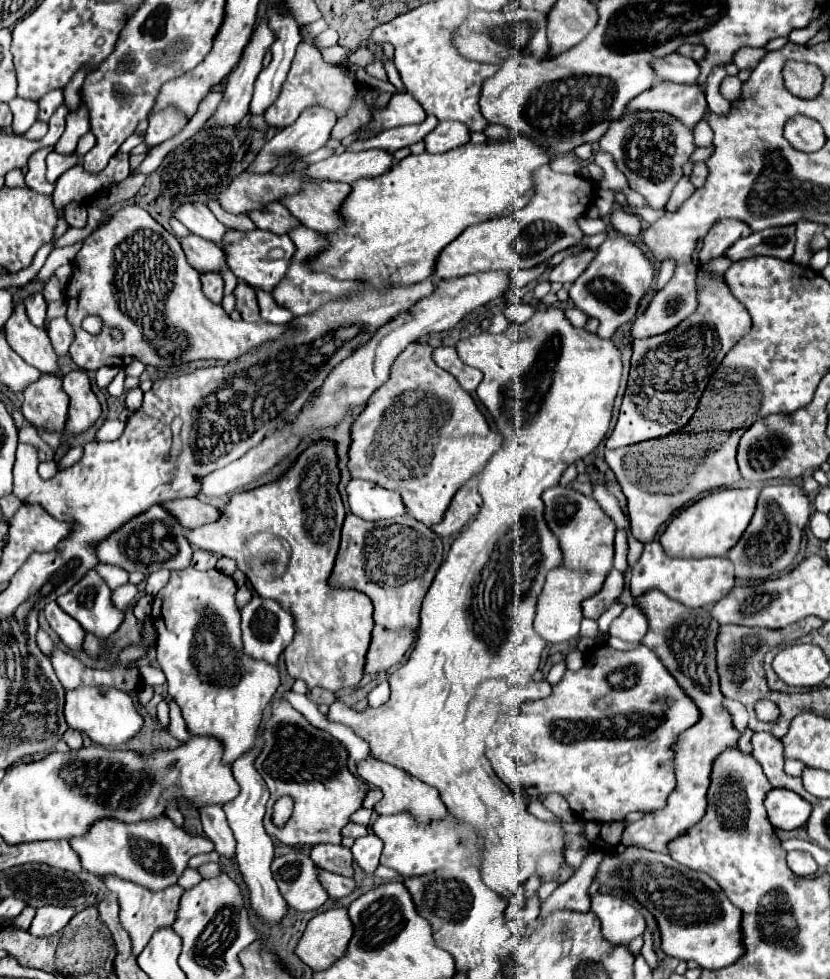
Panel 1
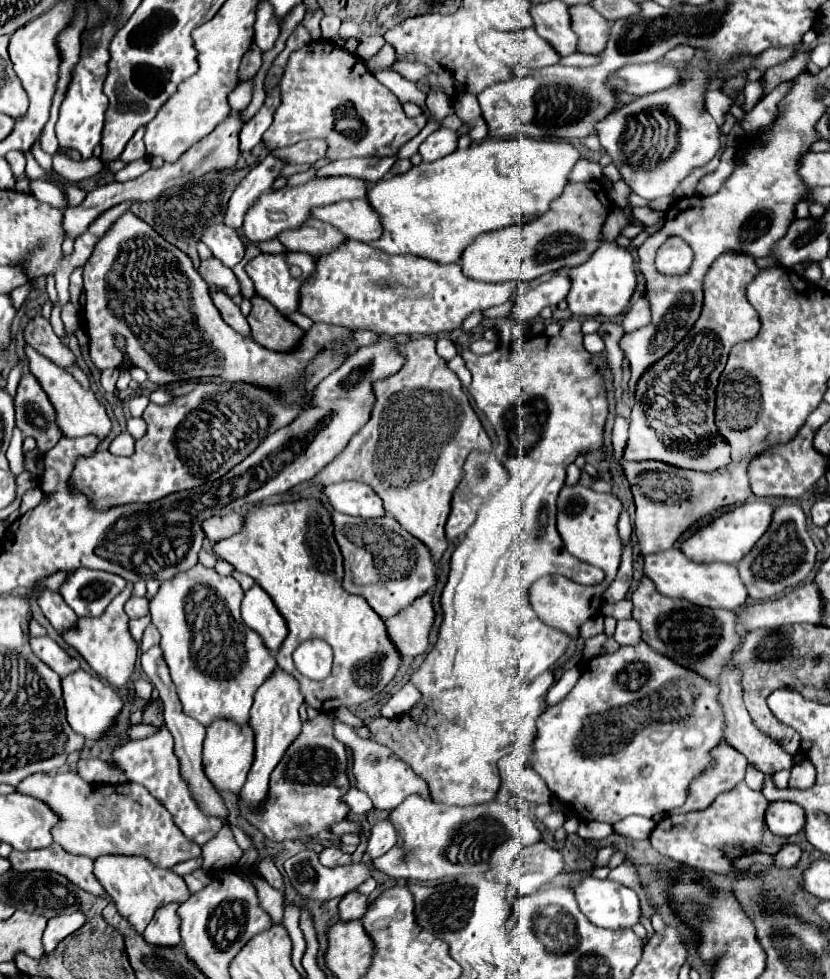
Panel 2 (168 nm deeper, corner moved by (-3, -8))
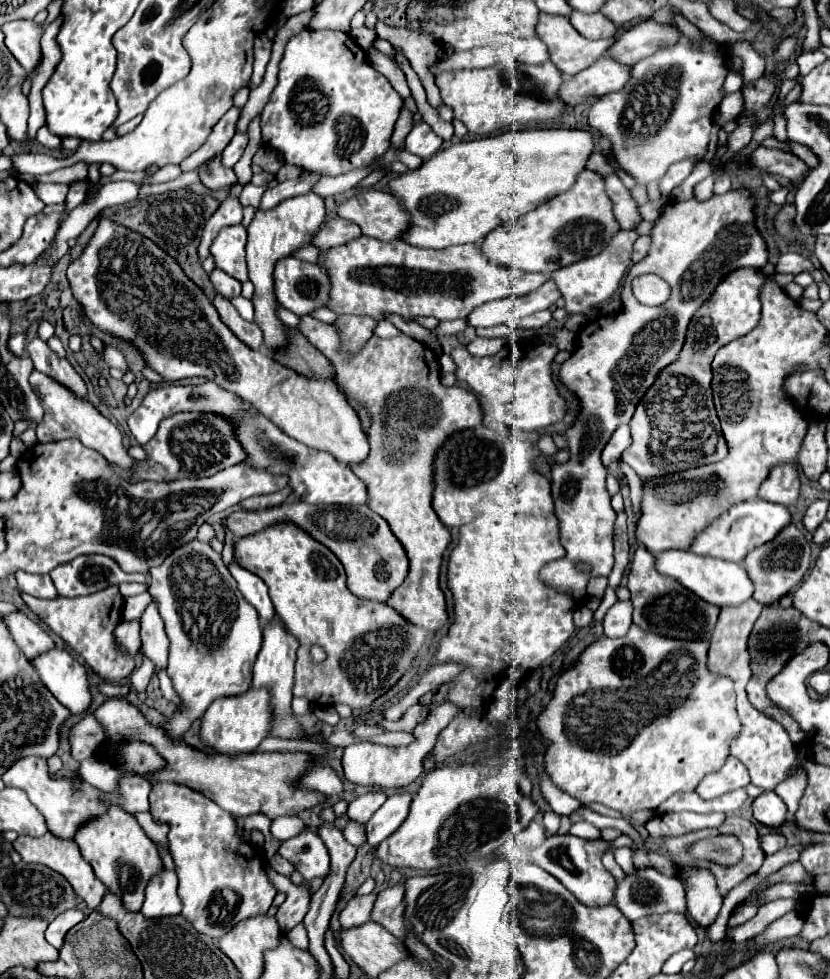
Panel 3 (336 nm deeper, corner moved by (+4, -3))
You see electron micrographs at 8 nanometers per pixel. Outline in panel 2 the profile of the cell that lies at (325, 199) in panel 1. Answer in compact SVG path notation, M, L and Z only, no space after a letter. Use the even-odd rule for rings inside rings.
M353 199L319 207L313 211L313 215L325 223L333 223L347 235L347 239L371 243L383 233L381 219L367 199Z

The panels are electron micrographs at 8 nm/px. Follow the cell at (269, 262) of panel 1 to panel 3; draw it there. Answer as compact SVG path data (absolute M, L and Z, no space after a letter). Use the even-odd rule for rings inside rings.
M286 256L274 266L274 296L286 310L306 316L326 306L328 278L318 264Z

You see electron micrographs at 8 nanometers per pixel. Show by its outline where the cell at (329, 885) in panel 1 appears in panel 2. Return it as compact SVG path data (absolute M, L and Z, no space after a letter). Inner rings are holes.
M359 891L347 893L341 899L341 903L339 903L341 921L357 921L357 919L363 919L363 915L367 913L367 907L369 907L367 895L361 895Z

